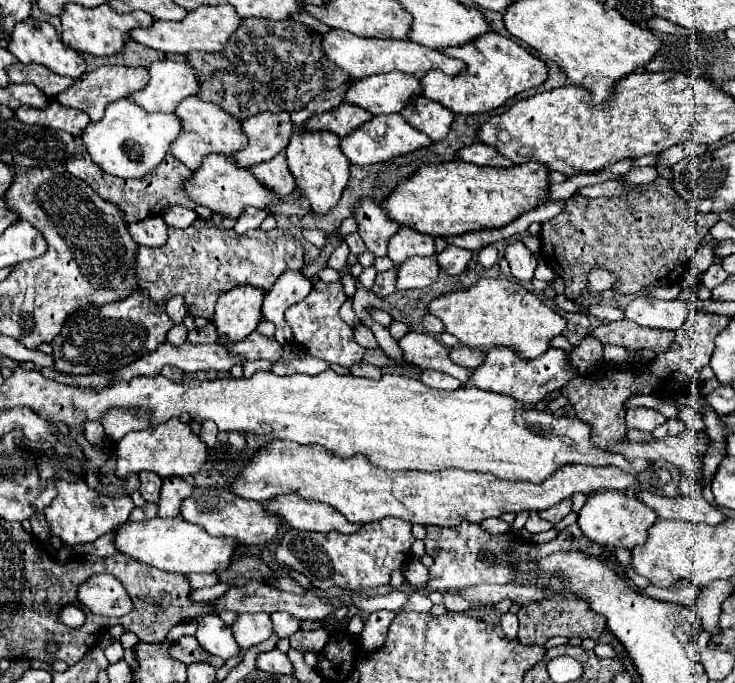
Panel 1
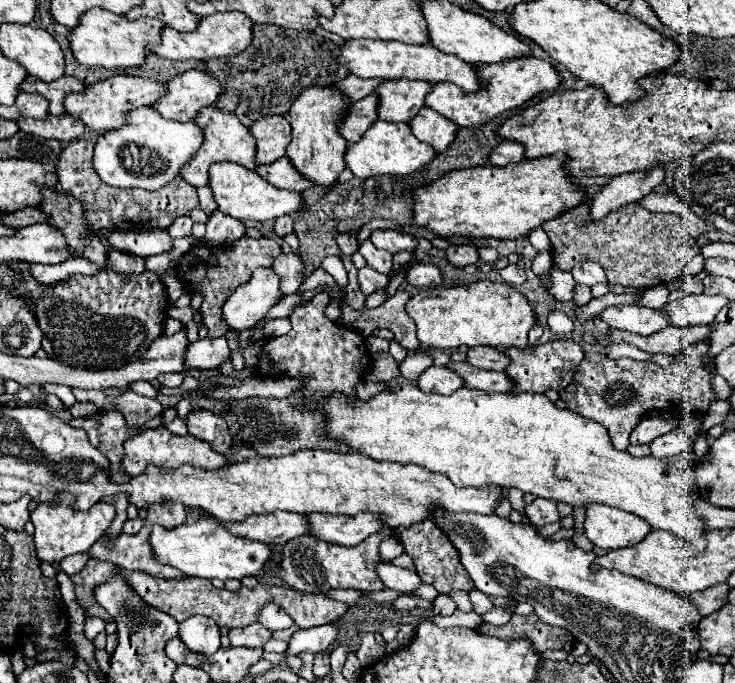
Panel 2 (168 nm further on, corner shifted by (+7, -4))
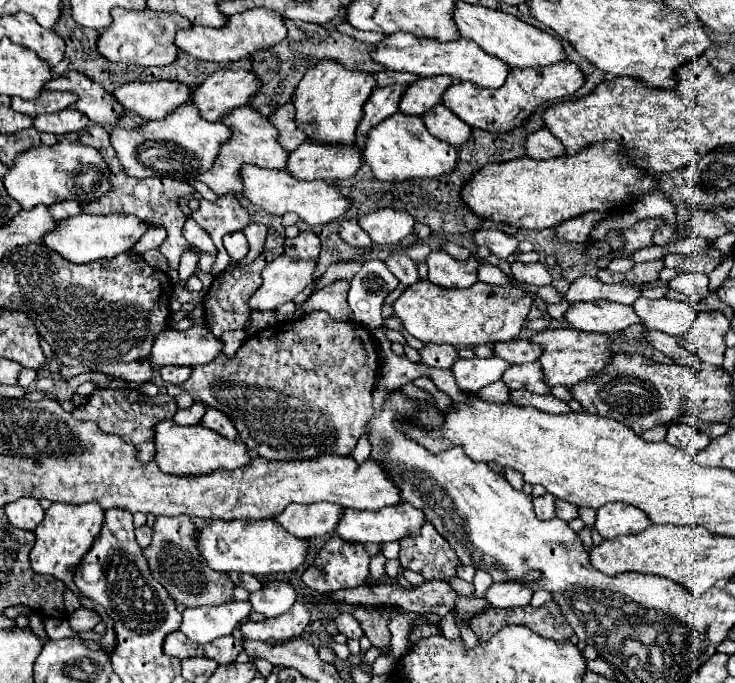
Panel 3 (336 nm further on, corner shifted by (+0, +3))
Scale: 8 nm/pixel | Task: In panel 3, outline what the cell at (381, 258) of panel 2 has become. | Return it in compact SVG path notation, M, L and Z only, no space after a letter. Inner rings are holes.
M389 254L387 258L385 258L385 264L387 264L387 268L399 278L399 282L401 284L405 284L405 286L411 286L411 284L415 284L417 282L417 266L415 266L415 262L409 258L409 256L405 256L405 254Z

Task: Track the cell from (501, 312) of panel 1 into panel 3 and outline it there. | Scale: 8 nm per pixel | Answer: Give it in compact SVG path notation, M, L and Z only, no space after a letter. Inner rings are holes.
M429 280L411 284L393 304L405 330L425 344L479 346L517 338L533 306L533 294L515 286L491 286L475 282L471 288L453 290L431 284Z

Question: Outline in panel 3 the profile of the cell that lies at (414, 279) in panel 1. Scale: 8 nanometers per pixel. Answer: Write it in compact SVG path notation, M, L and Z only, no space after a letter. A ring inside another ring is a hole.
M437 250L429 254L427 266L429 266L429 280L443 288L469 288L477 282L479 262L475 258L461 262L451 258L447 252Z

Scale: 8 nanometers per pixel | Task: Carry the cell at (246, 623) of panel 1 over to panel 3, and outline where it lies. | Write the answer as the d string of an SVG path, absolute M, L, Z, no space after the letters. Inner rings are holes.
M297 602L283 616L267 618L267 620L261 620L261 622L243 622L241 624L241 634L243 634L245 640L285 642L285 640L301 636L307 622L309 622L309 610L307 610L305 604Z

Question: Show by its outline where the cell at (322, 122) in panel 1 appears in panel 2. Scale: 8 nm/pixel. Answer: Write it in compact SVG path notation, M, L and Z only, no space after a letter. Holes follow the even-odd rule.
M368 95L348 109L344 123L340 125L340 135L348 141L348 145L358 143L364 131L378 119L378 95Z

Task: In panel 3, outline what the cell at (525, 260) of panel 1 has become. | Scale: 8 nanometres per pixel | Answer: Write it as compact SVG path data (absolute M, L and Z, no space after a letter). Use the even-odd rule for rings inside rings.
M513 262L511 264L511 276L519 282L525 284L535 284L535 286L547 286L551 282L551 274L547 268L539 262L535 264L523 264L523 262Z

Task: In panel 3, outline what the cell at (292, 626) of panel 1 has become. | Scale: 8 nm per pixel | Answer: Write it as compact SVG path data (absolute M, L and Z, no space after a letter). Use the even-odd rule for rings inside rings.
M271 582L259 592L249 594L249 602L255 612L263 614L265 618L275 618L291 610L295 604L295 590L287 582Z

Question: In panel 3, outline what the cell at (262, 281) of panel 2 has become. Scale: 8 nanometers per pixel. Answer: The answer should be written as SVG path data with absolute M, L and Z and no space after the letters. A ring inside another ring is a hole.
M287 256L275 258L263 268L263 284L247 300L249 308L253 312L275 310L281 304L293 300L299 292L305 290L309 282L313 282L313 268L313 260L291 260Z

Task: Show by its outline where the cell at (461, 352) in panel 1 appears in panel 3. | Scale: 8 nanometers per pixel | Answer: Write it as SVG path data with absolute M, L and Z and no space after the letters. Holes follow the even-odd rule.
M513 338L509 342L495 342L493 344L493 354L507 360L509 364L525 364L525 362L535 362L541 356L541 346L531 344L529 340Z

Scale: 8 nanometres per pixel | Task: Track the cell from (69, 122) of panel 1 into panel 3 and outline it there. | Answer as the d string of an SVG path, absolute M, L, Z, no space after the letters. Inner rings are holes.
M69 108L57 114L39 114L33 118L33 128L37 128L39 132L51 132L55 136L83 132L87 128L87 116Z

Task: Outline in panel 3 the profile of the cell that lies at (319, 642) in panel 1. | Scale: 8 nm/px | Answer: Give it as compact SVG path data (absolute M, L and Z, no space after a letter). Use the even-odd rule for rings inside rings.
M339 614L339 616L335 618L335 626L337 626L337 630L339 630L341 634L345 634L347 638L359 640L359 638L363 636L363 630L361 630L359 622L357 622L351 614Z

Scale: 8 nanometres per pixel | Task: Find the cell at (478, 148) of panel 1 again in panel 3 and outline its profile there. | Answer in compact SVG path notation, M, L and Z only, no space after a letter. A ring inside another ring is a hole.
M541 128L527 136L527 156L531 158L563 156L563 144L555 136L551 136L547 128Z

